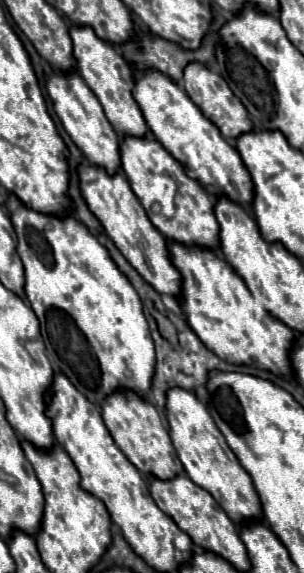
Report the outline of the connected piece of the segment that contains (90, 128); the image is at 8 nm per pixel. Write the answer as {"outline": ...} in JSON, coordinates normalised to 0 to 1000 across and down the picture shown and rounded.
{"outline":[[[174,126],[148,147],[155,147],[155,161],[174,175],[181,195],[194,202],[194,209],[207,213],[207,223],[220,227],[234,244],[266,258],[266,265],[280,269],[293,286],[339,293],[359,307],[385,304],[398,297],[398,244],[378,234],[372,220],[352,213],[319,168],[293,157],[293,150],[273,143],[273,136],[260,129],[214,133],[201,126]]]}

